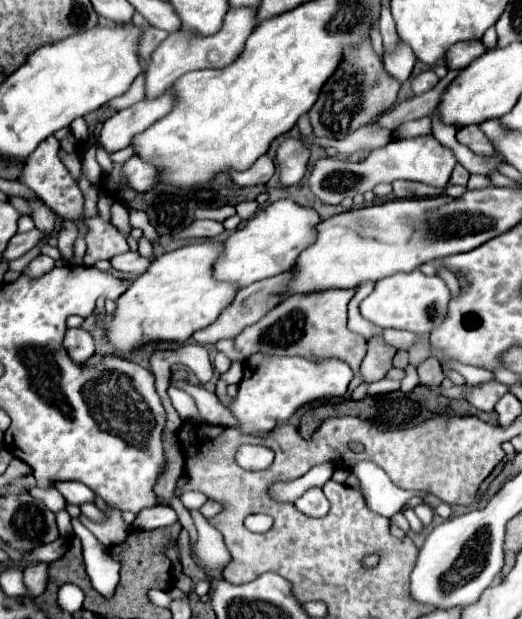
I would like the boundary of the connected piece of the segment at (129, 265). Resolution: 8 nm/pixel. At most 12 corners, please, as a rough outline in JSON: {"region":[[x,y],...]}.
{"region":[[137,252],[113,256],[115,270],[141,274],[149,260]]}

